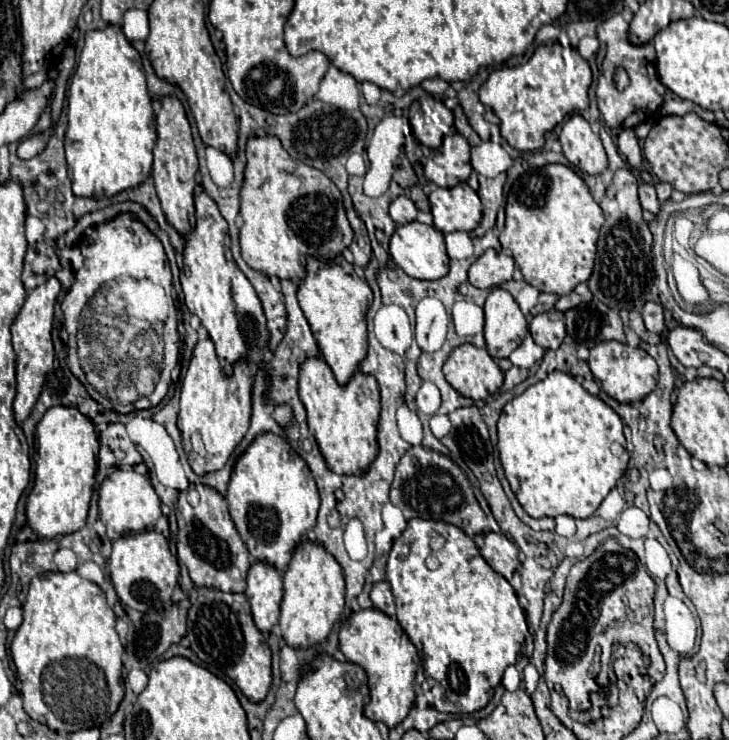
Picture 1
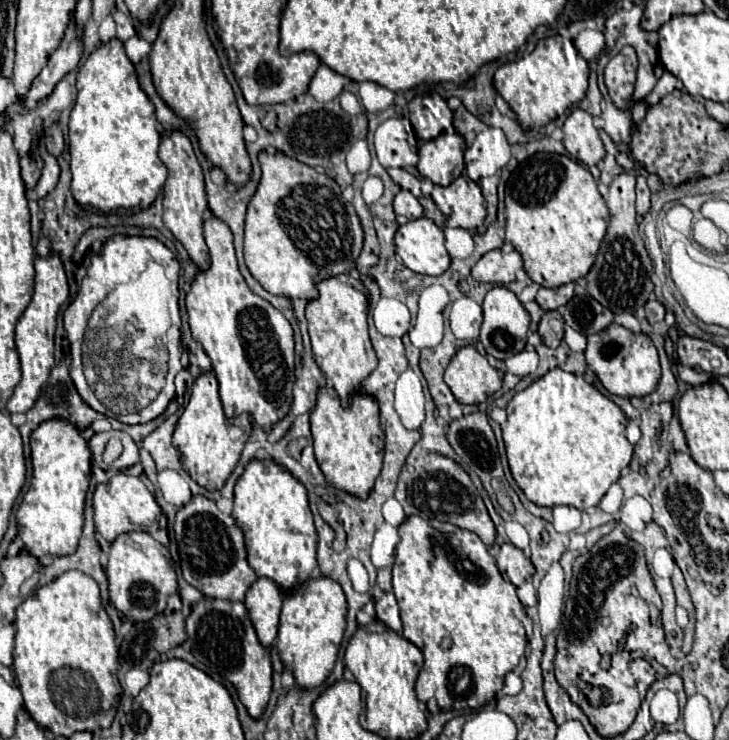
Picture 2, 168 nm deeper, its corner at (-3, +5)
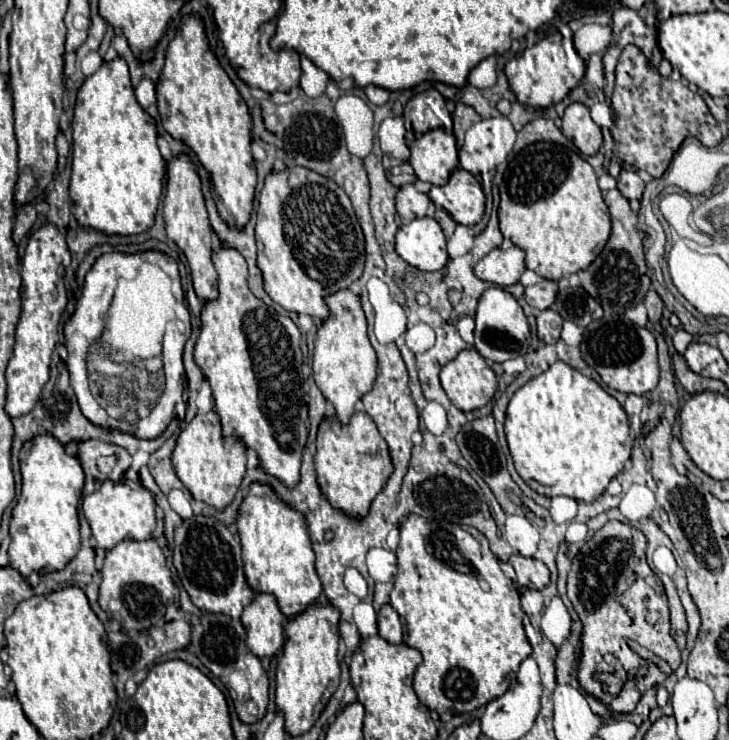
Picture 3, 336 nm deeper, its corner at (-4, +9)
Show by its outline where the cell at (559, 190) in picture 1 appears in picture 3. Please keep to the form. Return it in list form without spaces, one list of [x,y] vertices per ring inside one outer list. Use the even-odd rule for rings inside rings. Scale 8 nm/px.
[[[533,142],[525,146],[509,162],[499,190],[501,190],[499,224],[503,236],[509,238],[527,254],[525,266],[545,280],[559,280],[587,268],[599,256],[599,252],[609,240],[611,220],[607,204],[603,202],[603,194],[597,186],[597,176],[587,160],[583,160],[577,152],[561,144]]]

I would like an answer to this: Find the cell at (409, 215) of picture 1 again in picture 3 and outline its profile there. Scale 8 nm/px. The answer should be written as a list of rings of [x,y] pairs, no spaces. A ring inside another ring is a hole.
[[[413,184],[401,186],[397,192],[397,198],[395,198],[395,206],[397,206],[397,212],[403,222],[423,218],[427,214],[429,204],[431,204],[429,196],[417,192]]]

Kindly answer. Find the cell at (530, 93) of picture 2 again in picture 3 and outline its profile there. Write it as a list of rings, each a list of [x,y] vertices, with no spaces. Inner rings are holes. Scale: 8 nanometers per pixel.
[[[559,32],[539,40],[521,56],[505,64],[505,74],[515,98],[519,100],[519,104],[531,108],[547,108],[561,102],[571,92],[571,88],[580,84],[579,81],[585,76],[585,70],[586,62],[576,52],[572,40],[563,38]]]

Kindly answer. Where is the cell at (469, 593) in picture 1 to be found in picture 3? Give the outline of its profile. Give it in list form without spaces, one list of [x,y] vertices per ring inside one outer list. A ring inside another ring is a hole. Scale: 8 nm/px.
[[[409,514],[399,530],[401,530],[401,540],[399,540],[399,546],[397,546],[397,552],[395,552],[399,570],[395,574],[393,589],[390,593],[390,604],[395,606],[395,610],[401,616],[403,642],[413,646],[413,648],[417,648],[423,654],[423,664],[417,668],[415,680],[413,680],[415,694],[421,700],[421,704],[425,704],[429,710],[435,710],[435,712],[445,712],[445,710],[459,712],[459,714],[473,712],[475,708],[495,700],[499,694],[505,694],[507,688],[515,682],[519,664],[531,654],[531,644],[529,644],[529,640],[525,636],[525,630],[523,630],[523,610],[521,610],[521,604],[519,604],[519,594],[517,594],[517,590],[513,586],[513,580],[507,578],[503,574],[503,570],[499,568],[499,560],[489,550],[489,542],[479,530],[475,530],[471,526],[459,526],[459,524],[427,522],[427,518],[423,518],[419,514]]]

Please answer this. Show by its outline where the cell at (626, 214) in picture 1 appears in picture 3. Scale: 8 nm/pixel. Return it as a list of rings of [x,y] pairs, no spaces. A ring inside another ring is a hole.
[[[611,188],[603,194],[605,204],[611,214],[611,236],[601,250],[601,254],[591,262],[589,268],[577,272],[581,278],[581,286],[603,306],[611,308],[615,314],[625,314],[625,310],[643,302],[649,286],[651,286],[651,272],[645,264],[645,254],[641,246],[641,234],[637,232],[637,214],[631,210],[629,200],[619,192],[619,188]]]

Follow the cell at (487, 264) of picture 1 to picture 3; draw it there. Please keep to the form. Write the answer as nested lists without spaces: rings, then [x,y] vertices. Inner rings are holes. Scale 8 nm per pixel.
[[[504,239],[500,248],[491,250],[491,254],[485,254],[475,264],[475,274],[481,280],[493,282],[497,286],[511,286],[519,282],[523,270],[525,270],[525,252],[513,246],[509,239]]]

